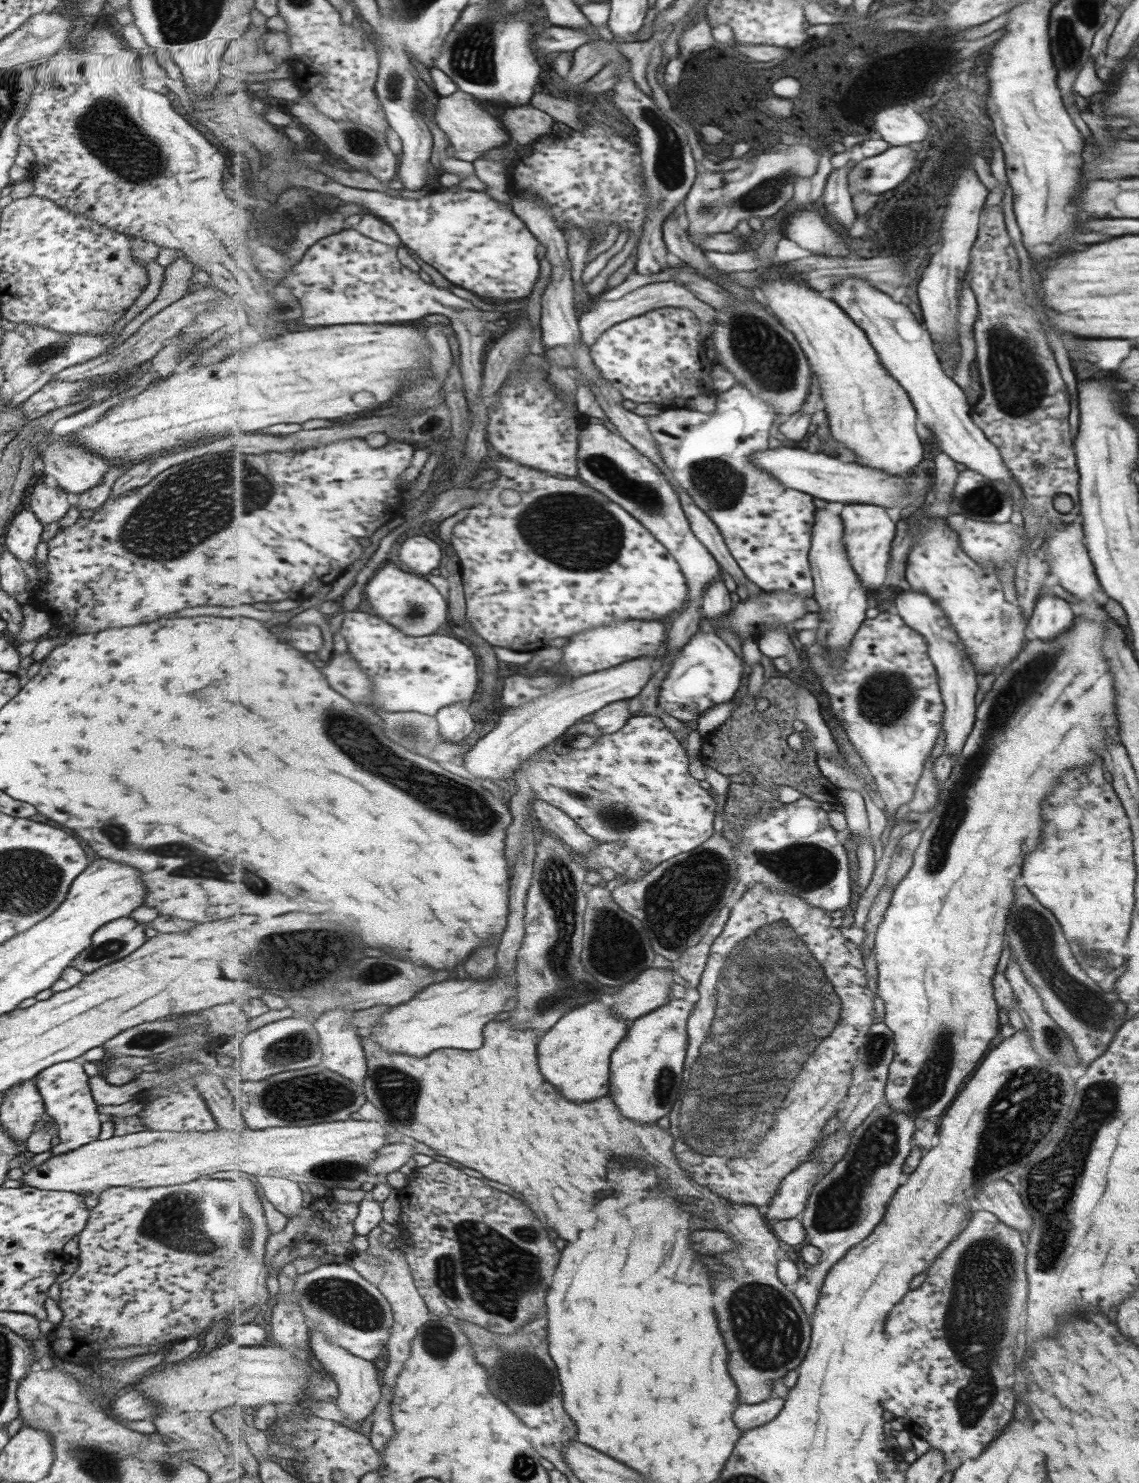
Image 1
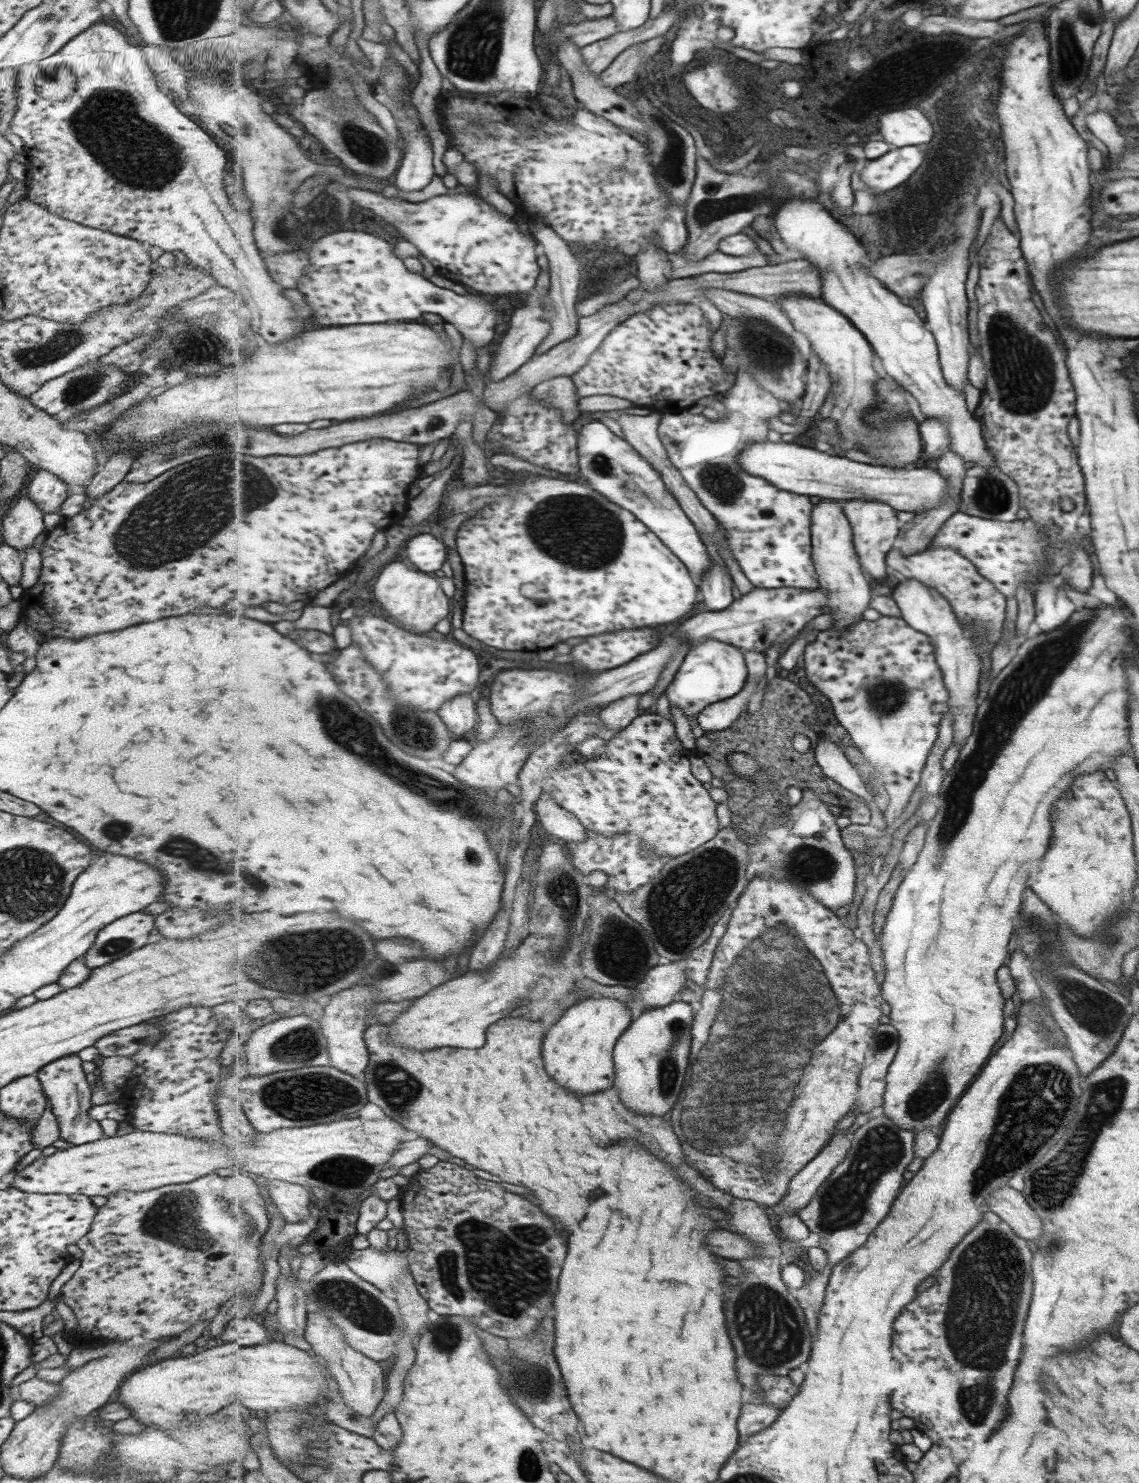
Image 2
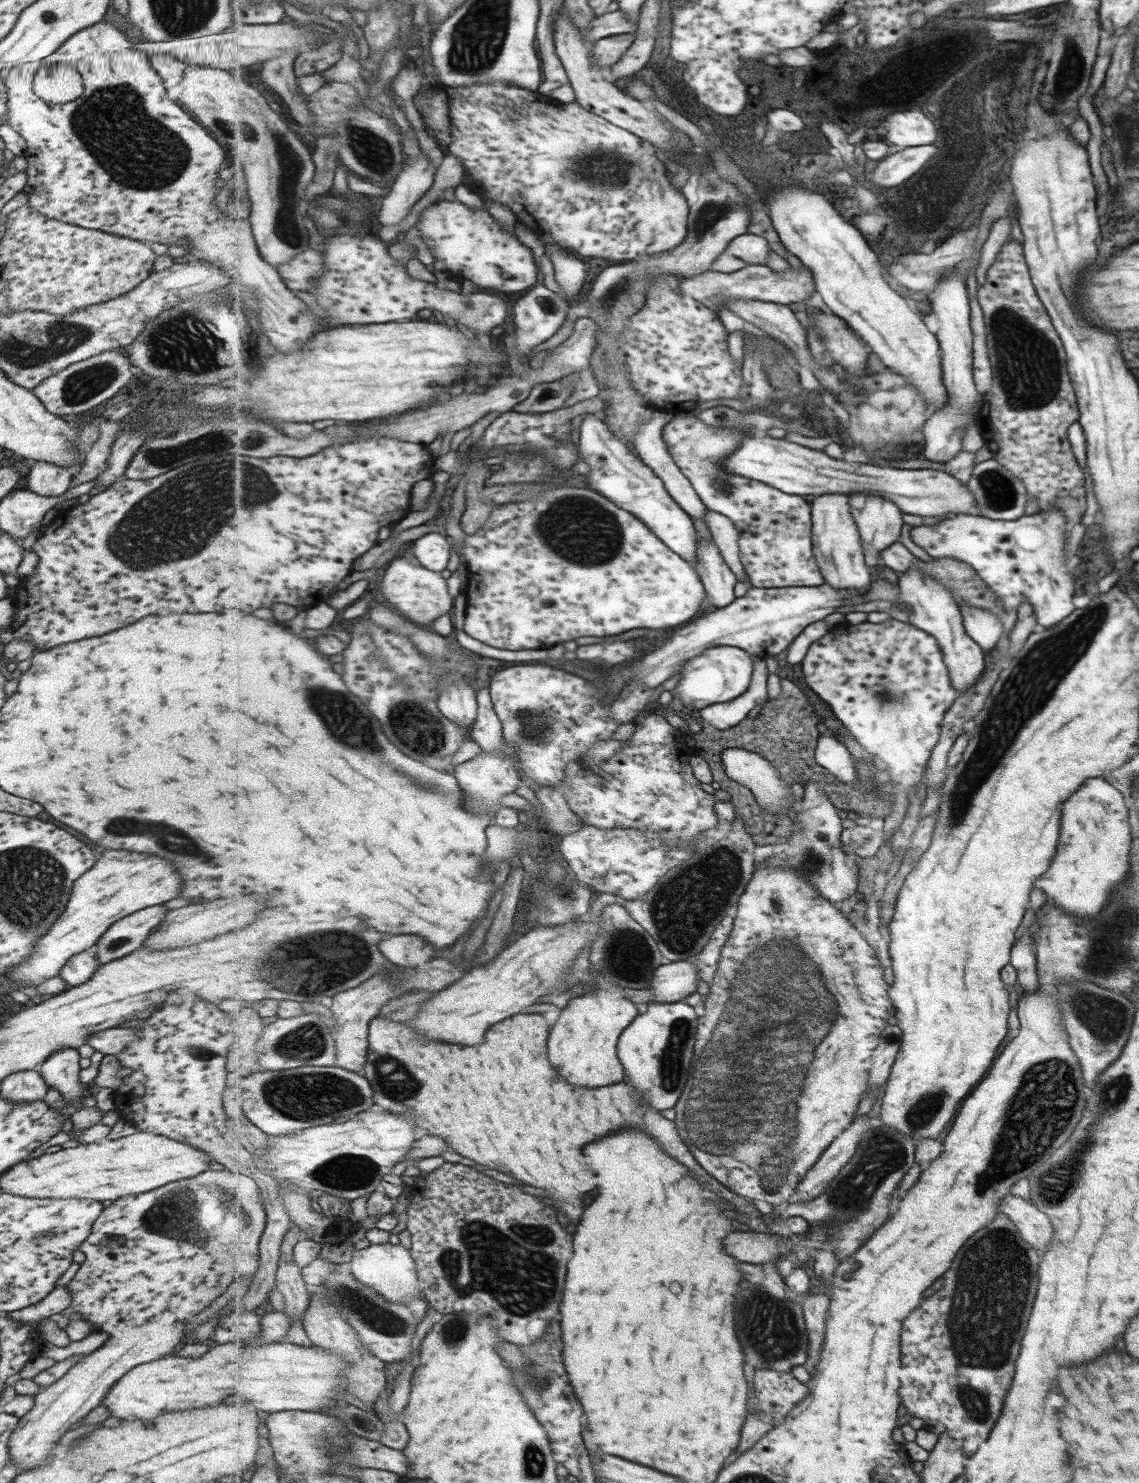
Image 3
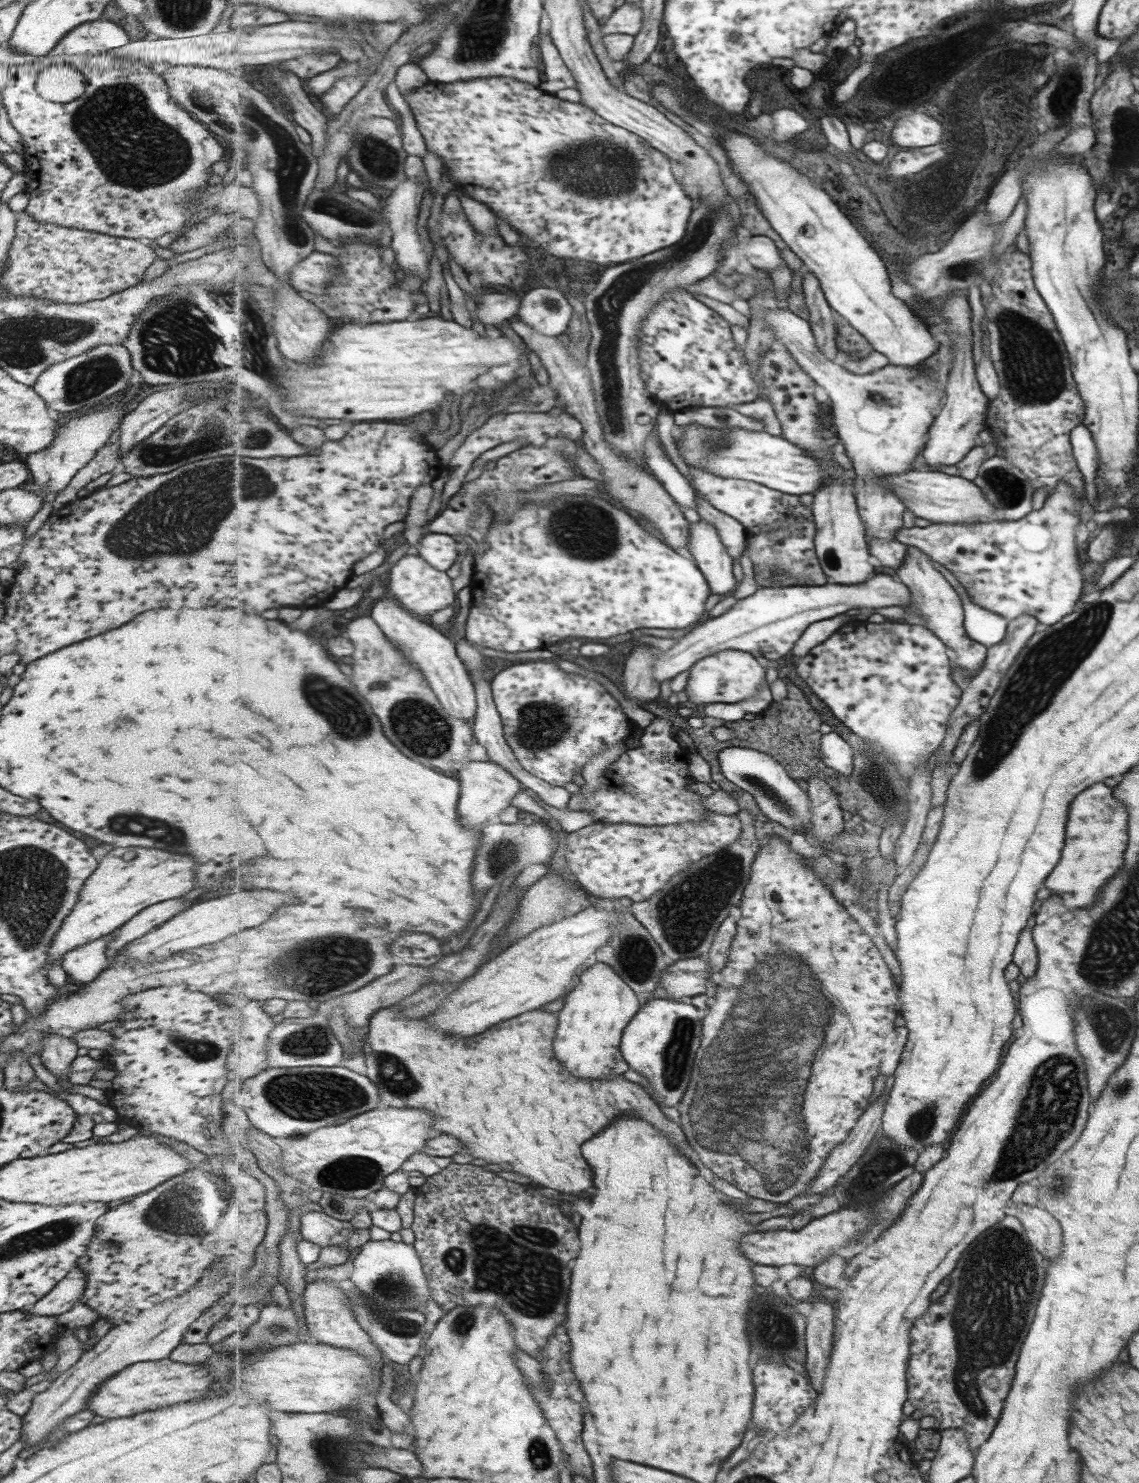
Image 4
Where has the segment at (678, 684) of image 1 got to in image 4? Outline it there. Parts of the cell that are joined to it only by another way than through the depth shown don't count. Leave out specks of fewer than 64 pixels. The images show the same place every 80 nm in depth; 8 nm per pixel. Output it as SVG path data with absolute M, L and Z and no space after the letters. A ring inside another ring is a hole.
M722 650L717 654L711 654L702 658L694 664L689 672L685 691L689 696L689 702L693 704L709 704L714 702L724 702L735 704L748 698L754 698L766 685L765 676L767 670L764 664L750 652L743 650Z

